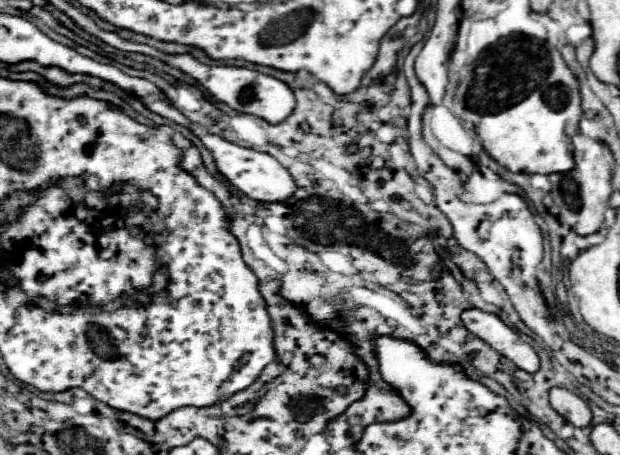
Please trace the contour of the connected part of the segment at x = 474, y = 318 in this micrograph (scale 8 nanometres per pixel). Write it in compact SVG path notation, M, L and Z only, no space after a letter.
M464 309L462 311L462 323L464 327L486 341L492 349L496 349L500 355L510 359L514 365L518 365L526 373L536 373L540 363L536 351L520 339L520 335L510 329L496 313L488 313L482 309Z

